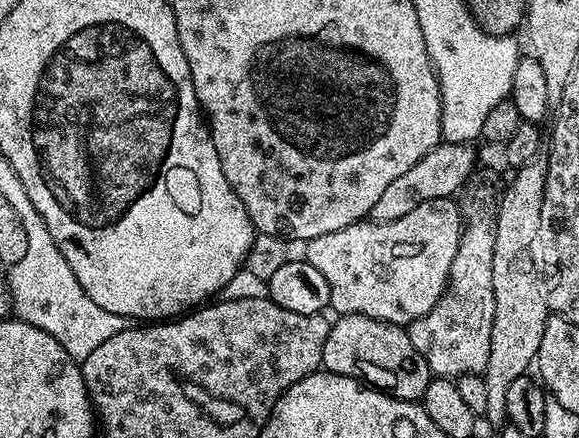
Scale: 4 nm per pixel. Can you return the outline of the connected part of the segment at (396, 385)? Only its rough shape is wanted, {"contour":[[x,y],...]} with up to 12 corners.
{"contour":[[355,313],[324,339],[321,368],[401,401],[432,374],[403,326]]}

